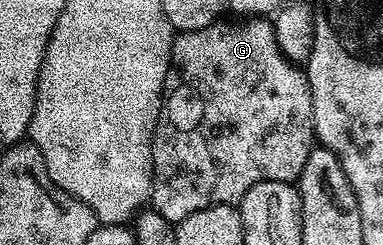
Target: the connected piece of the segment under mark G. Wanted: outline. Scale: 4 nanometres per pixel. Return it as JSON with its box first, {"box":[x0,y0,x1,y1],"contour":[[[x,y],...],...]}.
{"box":[151,18,314,224],"contour":[[[256,18],[245,21],[245,26],[220,26],[213,24],[201,30],[186,30],[177,33],[172,39],[172,64],[168,72],[167,90],[164,95],[164,107],[160,110],[160,119],[156,125],[156,135],[152,141],[152,196],[151,209],[173,224],[186,220],[194,212],[211,206],[236,206],[254,184],[259,182],[295,183],[300,177],[306,160],[314,149],[314,131],[312,128],[312,93],[307,73],[297,63],[291,62],[279,50],[275,39],[275,28],[268,20]]]}

